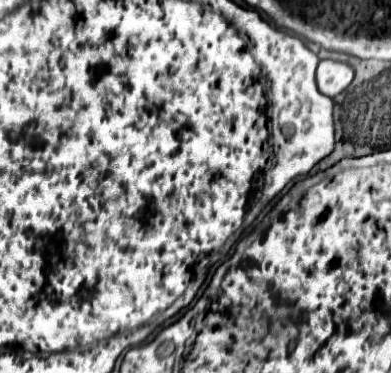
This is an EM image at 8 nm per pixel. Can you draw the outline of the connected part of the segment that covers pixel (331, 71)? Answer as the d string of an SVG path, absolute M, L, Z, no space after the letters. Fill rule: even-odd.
M325 59L317 67L317 87L327 97L337 97L353 81L353 69L347 63Z

